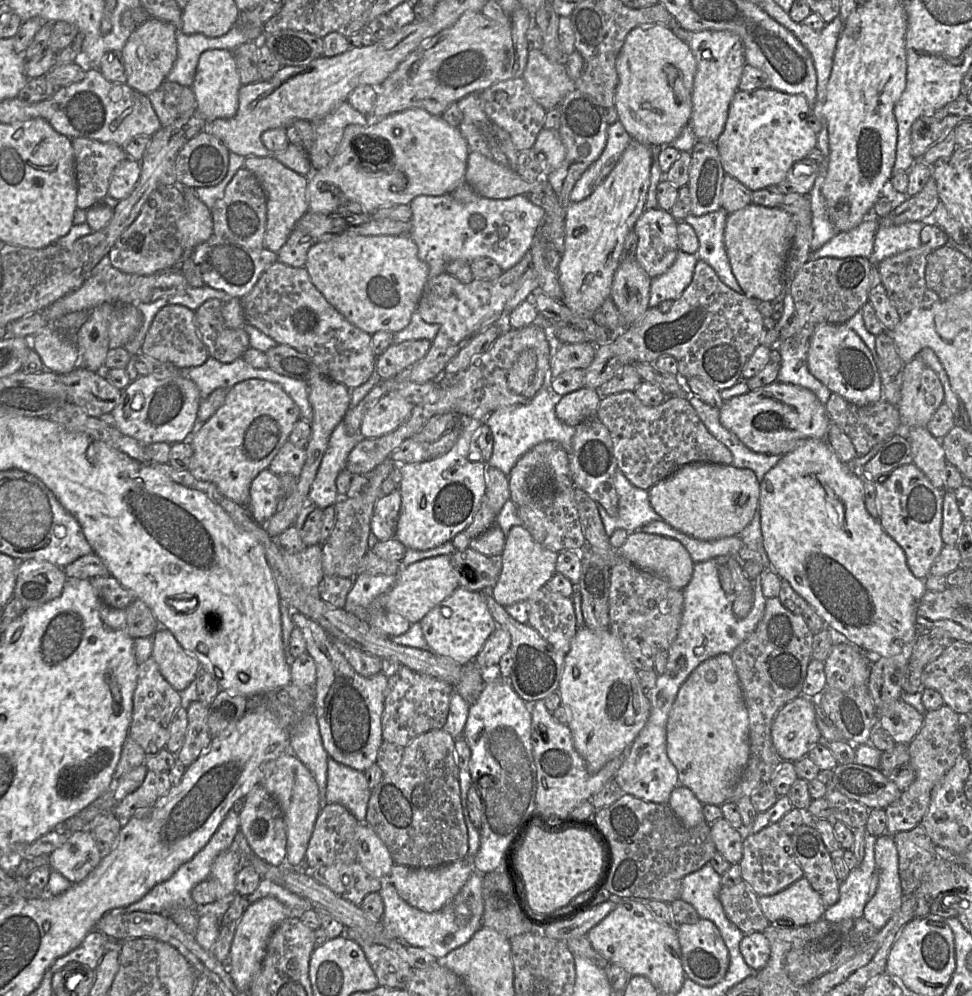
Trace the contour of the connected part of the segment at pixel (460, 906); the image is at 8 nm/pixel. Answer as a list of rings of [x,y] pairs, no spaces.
[[[474,871],[450,902],[442,909],[428,913],[409,905],[388,880],[383,880],[382,887],[378,891],[384,904],[381,922],[390,938],[397,939],[405,945],[423,948],[437,959],[443,959],[452,950],[469,942],[474,933],[482,927],[484,912],[482,887],[483,875]]]

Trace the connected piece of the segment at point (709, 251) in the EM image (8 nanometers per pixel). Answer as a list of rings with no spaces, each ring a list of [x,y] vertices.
[[[720,209],[702,216],[689,214],[683,222],[690,225],[699,241],[696,253],[698,260],[703,260],[713,268],[719,279],[734,292],[743,294],[733,275],[724,245],[724,230],[727,213]]]

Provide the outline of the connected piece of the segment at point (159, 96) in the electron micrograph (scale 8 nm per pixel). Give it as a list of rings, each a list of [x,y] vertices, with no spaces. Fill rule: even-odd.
[[[165,80],[157,89],[147,94],[162,127],[172,124],[178,117],[177,101],[181,90],[180,84]]]

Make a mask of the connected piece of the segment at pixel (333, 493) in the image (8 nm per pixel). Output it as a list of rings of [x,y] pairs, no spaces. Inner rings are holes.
[[[343,422],[335,428],[309,491],[311,505],[324,510],[340,500],[336,479],[345,469],[351,450],[361,439],[360,434],[349,434]]]

